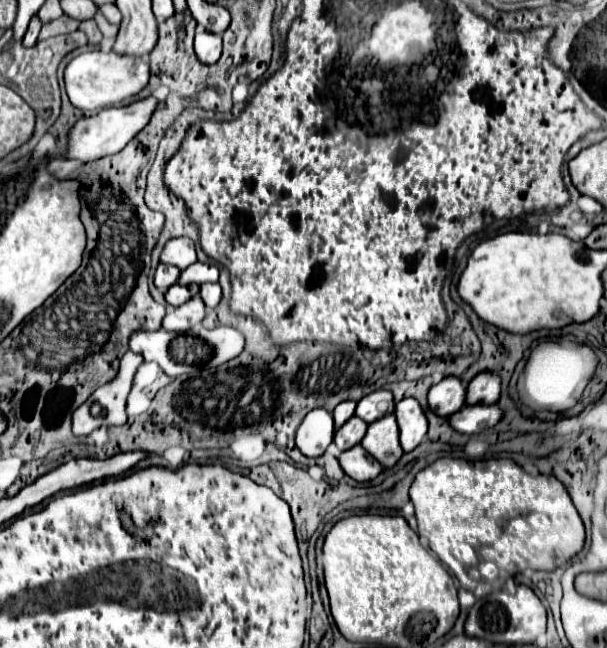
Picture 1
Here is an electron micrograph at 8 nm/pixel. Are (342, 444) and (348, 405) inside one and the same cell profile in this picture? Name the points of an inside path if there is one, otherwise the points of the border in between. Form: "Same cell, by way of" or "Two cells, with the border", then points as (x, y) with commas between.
Two cells, with the border (336, 429), (343, 426), (345, 422), (349, 421), (349, 418), (352, 418), (355, 415)

